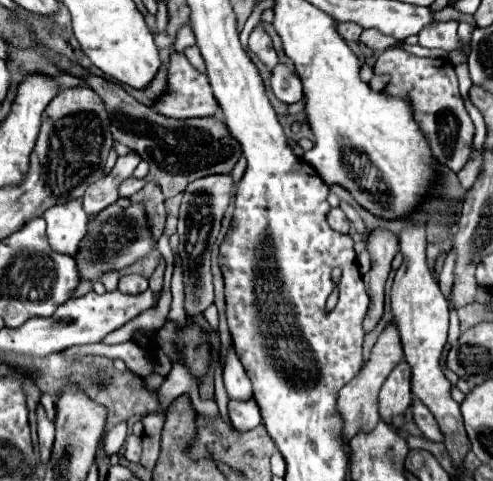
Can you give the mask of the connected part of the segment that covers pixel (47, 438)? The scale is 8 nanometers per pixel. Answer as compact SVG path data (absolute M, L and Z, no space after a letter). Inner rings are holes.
M42 404L36 406L36 418L38 418L38 442L40 442L40 454L42 454L42 462L48 460L50 456L50 448L54 442L54 424L50 422L50 418L46 416L46 410Z

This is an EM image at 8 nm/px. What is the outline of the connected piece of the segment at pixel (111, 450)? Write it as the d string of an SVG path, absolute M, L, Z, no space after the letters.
M121 422L112 430L105 433L102 438L101 445L104 448L106 455L111 456L117 454L120 448L124 445L129 433L127 422Z

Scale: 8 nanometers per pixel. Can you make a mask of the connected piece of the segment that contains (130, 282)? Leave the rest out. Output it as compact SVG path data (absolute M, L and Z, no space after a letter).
M128 274L122 276L118 282L118 290L124 294L140 294L148 288L148 278L140 276L140 274Z

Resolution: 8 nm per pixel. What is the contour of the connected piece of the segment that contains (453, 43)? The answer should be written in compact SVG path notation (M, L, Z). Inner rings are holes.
M432 22L430 26L424 26L420 36L420 46L424 48L442 48L442 50L454 50L458 46L456 36L458 24L446 24L446 22Z

